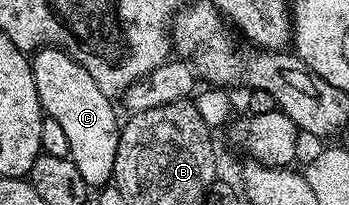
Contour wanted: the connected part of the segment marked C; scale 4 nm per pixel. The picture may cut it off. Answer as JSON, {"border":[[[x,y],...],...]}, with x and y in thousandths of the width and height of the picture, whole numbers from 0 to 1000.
{"border":[[[129,229],[97,254],[89,288],[89,351],[123,537],[138,566],[160,576],[186,629],[198,688],[198,771],[221,805],[221,824],[232,824],[232,863],[244,863],[252,917],[292,922],[309,907],[324,873],[347,634],[347,580],[330,566],[330,522],[318,507],[327,498],[275,415],[266,376],[255,376],[255,356],[229,307],[212,307],[192,273],[192,254],[169,244],[166,229]]]}

